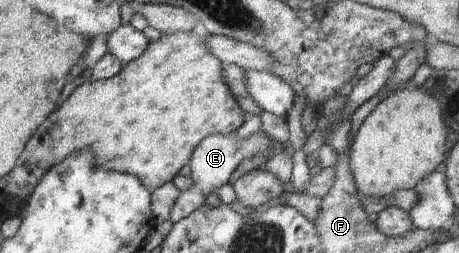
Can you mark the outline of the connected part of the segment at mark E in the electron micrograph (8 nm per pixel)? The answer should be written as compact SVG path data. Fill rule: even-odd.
M260 129L258 133L253 133L247 139L239 139L235 133L231 135L217 134L209 135L193 151L189 160L191 168L190 177L193 179L193 187L186 191L181 191L179 197L171 209L169 219L171 222L177 223L180 219L185 219L187 215L191 215L193 211L199 209L205 203L205 199L210 193L213 193L218 187L229 183L231 174L243 159L253 159L253 157L272 157L271 156L271 137L267 133L263 133Z

